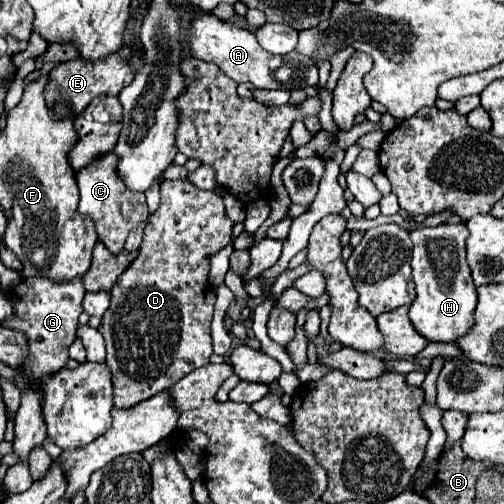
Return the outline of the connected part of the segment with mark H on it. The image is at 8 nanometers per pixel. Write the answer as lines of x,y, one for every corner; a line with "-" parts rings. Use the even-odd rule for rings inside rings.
444,223
438,227
416,227
410,231
414,243
412,251
412,279
416,283
416,299
410,305
410,321
432,343
452,343
468,333
476,307
476,285
466,263
466,237
464,223

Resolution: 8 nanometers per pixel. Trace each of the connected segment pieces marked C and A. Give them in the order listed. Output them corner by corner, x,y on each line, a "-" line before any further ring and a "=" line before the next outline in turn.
108,153
100,157
94,165
88,165
76,175
78,189
80,189
80,207
78,213
84,217
90,217
96,225
96,231
100,235
100,241
106,245
110,253
120,253
124,249
128,233
138,227
148,217
148,205
146,197
140,193
130,193
126,185
120,181
116,173
116,157
114,153
=
202,13
202,15
194,17
186,31
190,37
188,45
190,45
192,57
208,61
208,63
216,63
222,69
222,73
226,73
236,83
250,81
256,89
284,89
284,85
276,81
274,73
276,73
276,69
280,69
284,65
284,59
288,59
288,57
278,57
278,55
266,53
250,31
224,23
216,15
210,15
210,13

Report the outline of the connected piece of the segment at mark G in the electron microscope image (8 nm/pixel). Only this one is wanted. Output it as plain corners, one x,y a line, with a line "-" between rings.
24,279
14,293
10,293
12,305
16,309
16,317
10,321
4,321
4,327
24,331
30,345
30,355
26,359
26,377
30,381
38,381
62,367
66,367
68,361
68,347
76,339
78,329
78,317
82,313
82,299
86,291
82,285
82,279
66,281
66,283
54,283
50,279

